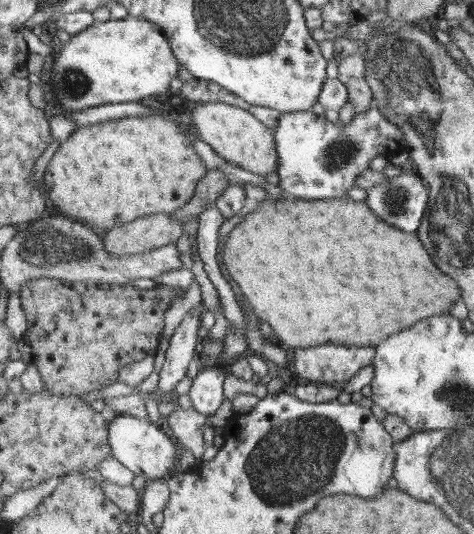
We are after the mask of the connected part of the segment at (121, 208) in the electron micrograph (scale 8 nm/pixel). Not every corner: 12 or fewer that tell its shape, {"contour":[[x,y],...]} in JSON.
{"contour":[[163,116],[82,126],[47,199],[104,231],[185,208],[208,166]]}

